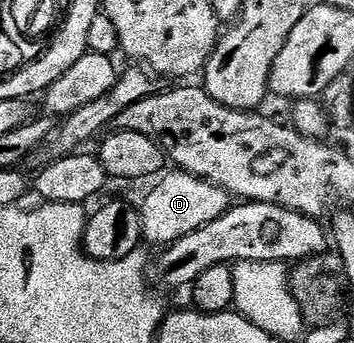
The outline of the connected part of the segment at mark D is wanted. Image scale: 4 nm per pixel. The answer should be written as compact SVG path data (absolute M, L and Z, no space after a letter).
M178 169L169 171L144 197L143 203L141 202L143 237L148 244L150 242L163 243L162 245L173 244L181 237L209 225L209 221L217 221L217 217L224 215L233 205L232 195L215 183L209 182L208 179L203 179L199 175L190 175L188 171Z

